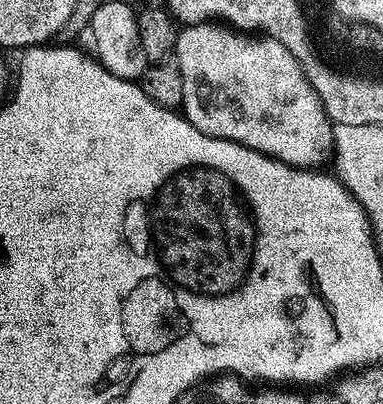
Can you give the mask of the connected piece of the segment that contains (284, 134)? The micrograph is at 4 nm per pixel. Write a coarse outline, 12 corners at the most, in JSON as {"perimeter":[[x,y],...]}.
{"perimeter":[[183,25],[201,134],[314,168],[332,123],[277,39]]}

